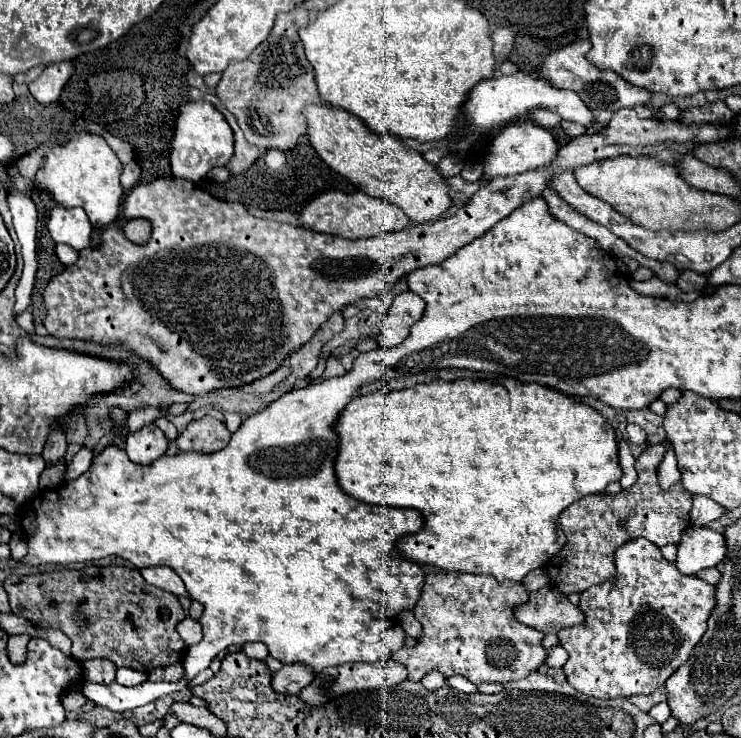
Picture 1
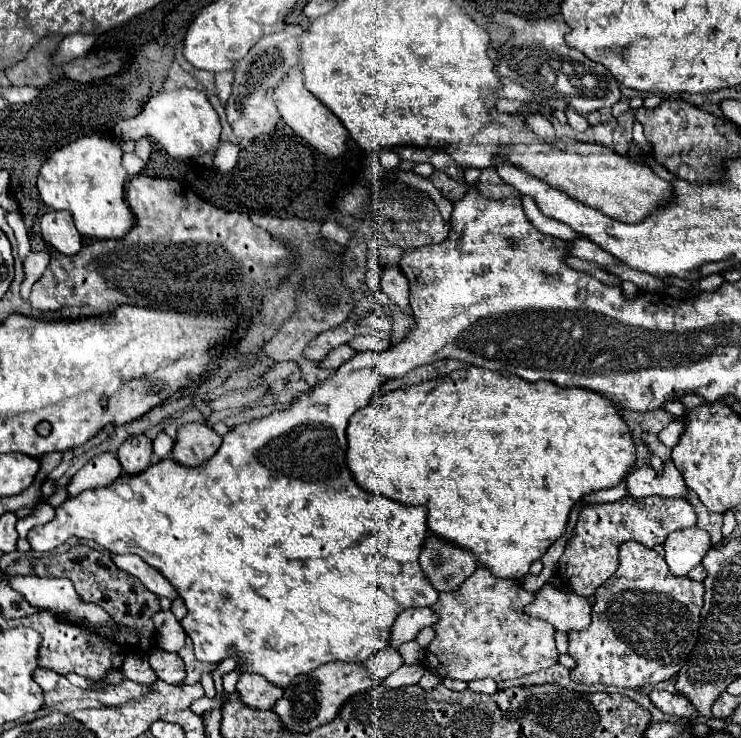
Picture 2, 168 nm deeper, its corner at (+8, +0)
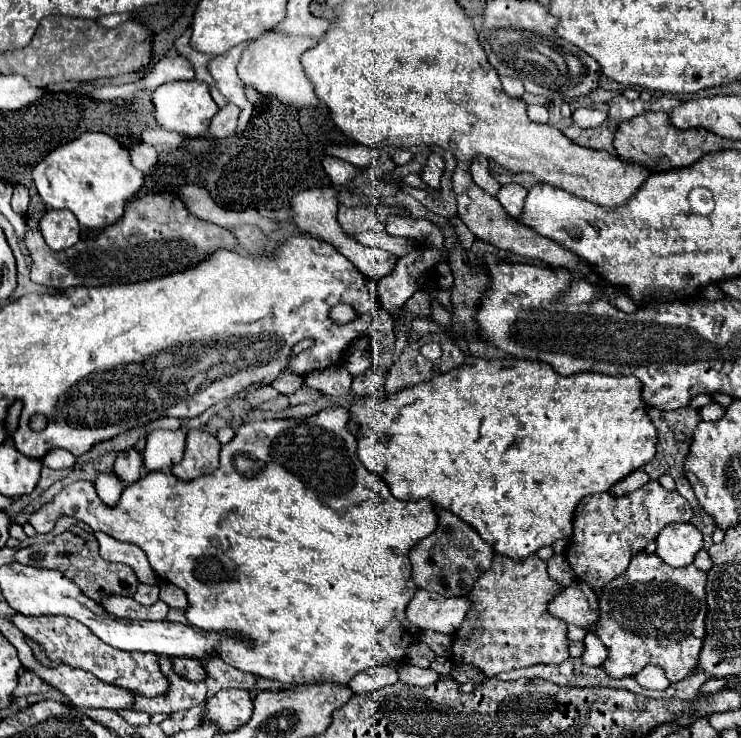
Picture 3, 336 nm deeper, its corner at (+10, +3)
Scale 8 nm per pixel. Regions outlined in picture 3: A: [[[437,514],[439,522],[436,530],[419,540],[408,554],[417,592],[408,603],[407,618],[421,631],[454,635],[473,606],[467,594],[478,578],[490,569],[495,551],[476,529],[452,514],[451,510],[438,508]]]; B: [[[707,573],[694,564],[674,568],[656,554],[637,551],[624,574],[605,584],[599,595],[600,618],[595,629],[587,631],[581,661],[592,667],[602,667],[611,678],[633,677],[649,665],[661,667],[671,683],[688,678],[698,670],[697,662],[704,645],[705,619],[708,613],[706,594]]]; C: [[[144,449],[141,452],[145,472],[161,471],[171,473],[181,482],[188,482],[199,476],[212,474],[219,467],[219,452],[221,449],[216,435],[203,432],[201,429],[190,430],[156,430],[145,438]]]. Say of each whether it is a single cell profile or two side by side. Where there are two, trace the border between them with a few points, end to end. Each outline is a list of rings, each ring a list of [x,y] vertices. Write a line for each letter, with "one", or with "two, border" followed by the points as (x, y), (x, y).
A: two, border (417, 589), (424, 588), (445, 596), (466, 595)
B: two, border (593, 630), (607, 648), (608, 653), (602, 666)
C: two, border (187, 432), (184, 453), (170, 471)

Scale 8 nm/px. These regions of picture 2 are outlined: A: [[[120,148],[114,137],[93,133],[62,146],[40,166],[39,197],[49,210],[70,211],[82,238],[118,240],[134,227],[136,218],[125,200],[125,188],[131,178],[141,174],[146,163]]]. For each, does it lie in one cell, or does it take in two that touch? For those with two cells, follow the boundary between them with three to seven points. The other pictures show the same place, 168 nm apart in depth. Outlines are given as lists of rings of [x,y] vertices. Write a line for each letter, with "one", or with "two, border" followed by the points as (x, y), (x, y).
A: two, border (123, 153), (120, 159), (121, 166), (130, 178)

